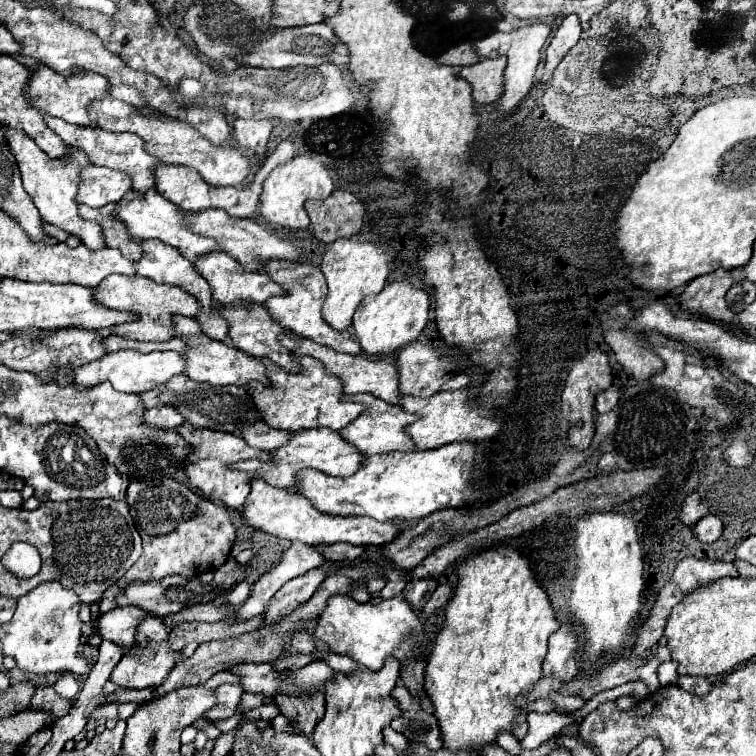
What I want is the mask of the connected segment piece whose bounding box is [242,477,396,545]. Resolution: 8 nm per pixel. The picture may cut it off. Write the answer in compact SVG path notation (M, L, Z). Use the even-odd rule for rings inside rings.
M250 479L250 495L242 509L242 521L254 529L276 535L288 541L302 541L306 545L316 543L352 543L352 545L384 545L396 537L396 523L380 523L370 517L332 517L316 511L308 499L268 485L264 479Z

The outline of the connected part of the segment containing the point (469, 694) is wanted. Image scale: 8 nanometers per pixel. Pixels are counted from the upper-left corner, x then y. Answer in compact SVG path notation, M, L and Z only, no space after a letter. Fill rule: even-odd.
M508 545L470 555L456 569L456 577L458 585L454 597L446 605L444 623L428 657L424 687L436 707L434 715L440 723L444 747L450 751L468 751L470 747L496 741L498 731L512 733L512 721L520 713L526 713L526 707L516 709L514 697L542 677L542 661L546 655L548 637L560 627L560 623L550 605L546 589L540 587L532 573L530 559L522 557Z

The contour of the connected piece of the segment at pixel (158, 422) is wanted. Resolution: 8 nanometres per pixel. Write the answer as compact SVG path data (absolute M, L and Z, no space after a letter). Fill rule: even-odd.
M160 405L160 409L148 409L142 415L144 423L152 429L176 429L178 425L184 423L184 419L180 419L180 413L176 413L176 409L168 407L168 405Z

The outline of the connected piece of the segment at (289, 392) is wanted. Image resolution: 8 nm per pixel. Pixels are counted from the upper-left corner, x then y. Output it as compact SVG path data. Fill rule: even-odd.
M296 357L300 363L300 373L286 373L284 369L272 365L272 361L262 361L266 365L266 373L270 375L270 385L248 383L246 389L254 401L254 407L262 421L274 429L284 429L290 433L302 429L328 427L332 431L344 429L350 421L354 421L360 413L364 413L364 405L358 403L342 403L342 383L336 377L326 375L324 365L314 357ZM310 423L310 425L302 425Z

